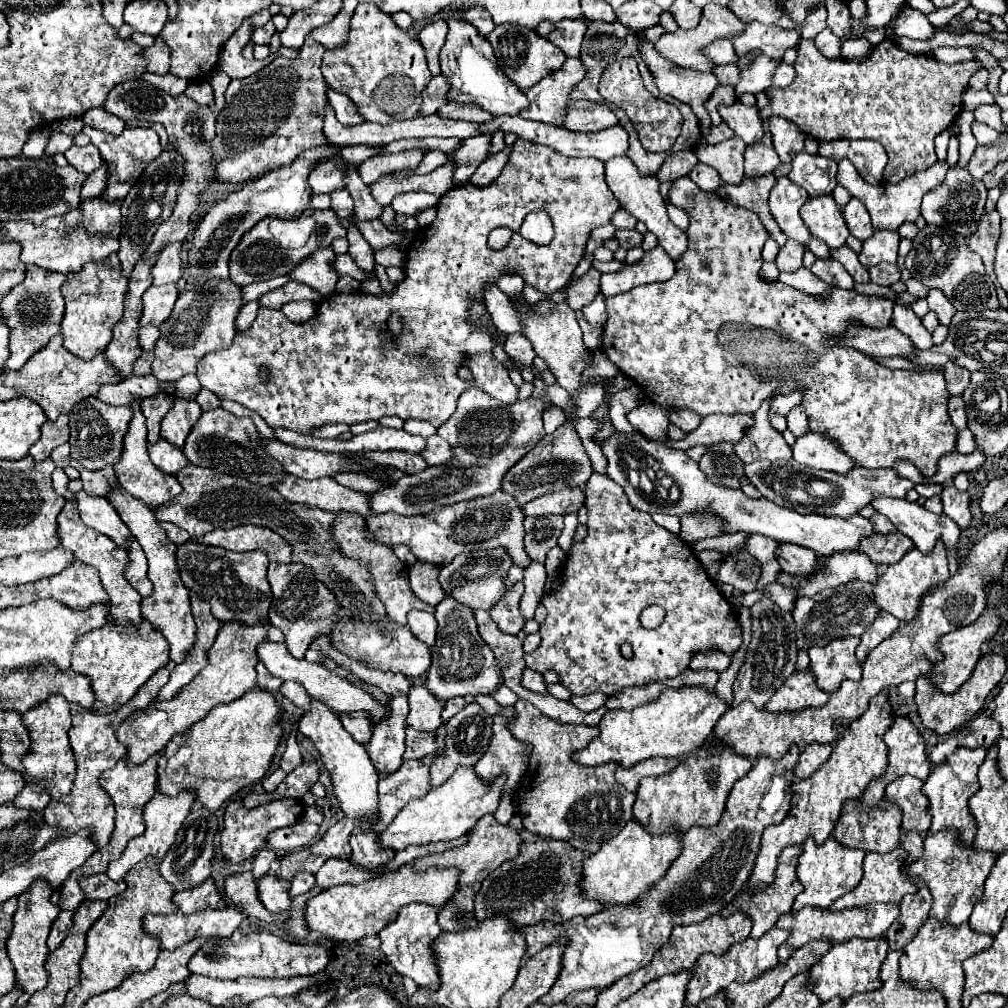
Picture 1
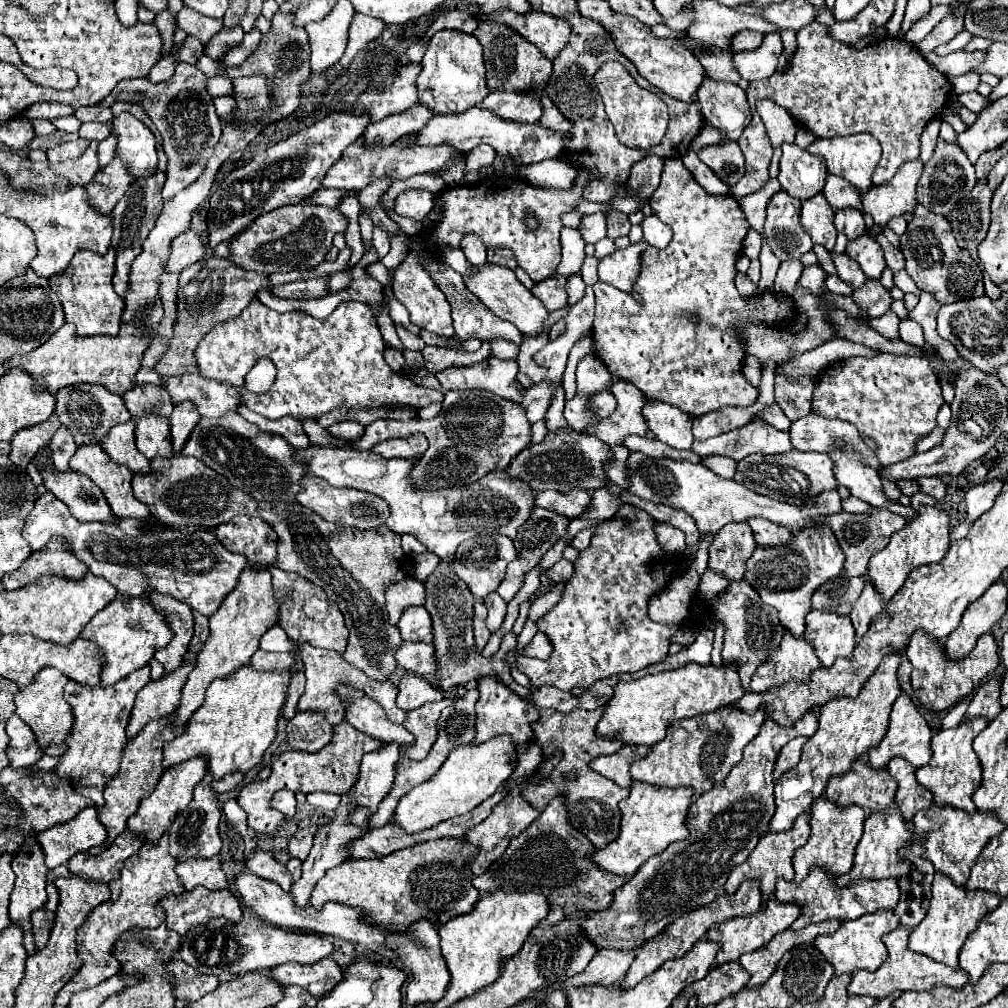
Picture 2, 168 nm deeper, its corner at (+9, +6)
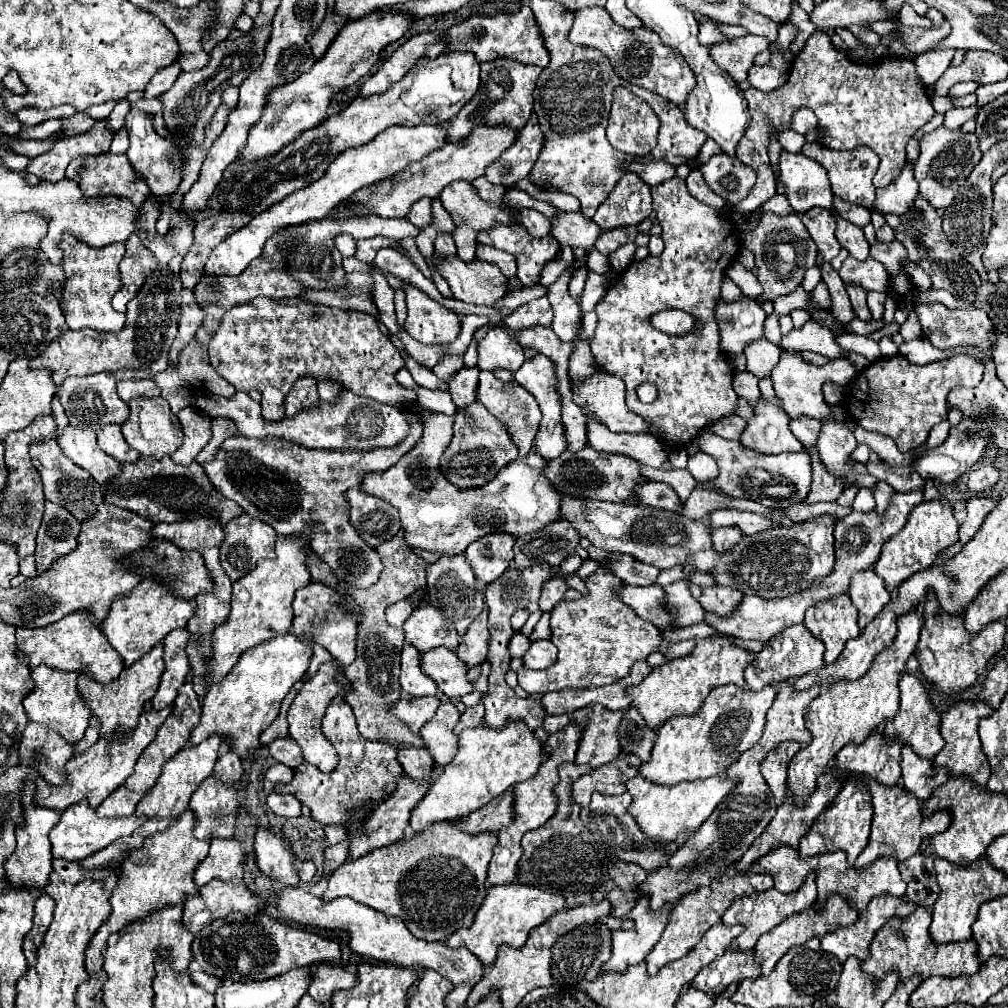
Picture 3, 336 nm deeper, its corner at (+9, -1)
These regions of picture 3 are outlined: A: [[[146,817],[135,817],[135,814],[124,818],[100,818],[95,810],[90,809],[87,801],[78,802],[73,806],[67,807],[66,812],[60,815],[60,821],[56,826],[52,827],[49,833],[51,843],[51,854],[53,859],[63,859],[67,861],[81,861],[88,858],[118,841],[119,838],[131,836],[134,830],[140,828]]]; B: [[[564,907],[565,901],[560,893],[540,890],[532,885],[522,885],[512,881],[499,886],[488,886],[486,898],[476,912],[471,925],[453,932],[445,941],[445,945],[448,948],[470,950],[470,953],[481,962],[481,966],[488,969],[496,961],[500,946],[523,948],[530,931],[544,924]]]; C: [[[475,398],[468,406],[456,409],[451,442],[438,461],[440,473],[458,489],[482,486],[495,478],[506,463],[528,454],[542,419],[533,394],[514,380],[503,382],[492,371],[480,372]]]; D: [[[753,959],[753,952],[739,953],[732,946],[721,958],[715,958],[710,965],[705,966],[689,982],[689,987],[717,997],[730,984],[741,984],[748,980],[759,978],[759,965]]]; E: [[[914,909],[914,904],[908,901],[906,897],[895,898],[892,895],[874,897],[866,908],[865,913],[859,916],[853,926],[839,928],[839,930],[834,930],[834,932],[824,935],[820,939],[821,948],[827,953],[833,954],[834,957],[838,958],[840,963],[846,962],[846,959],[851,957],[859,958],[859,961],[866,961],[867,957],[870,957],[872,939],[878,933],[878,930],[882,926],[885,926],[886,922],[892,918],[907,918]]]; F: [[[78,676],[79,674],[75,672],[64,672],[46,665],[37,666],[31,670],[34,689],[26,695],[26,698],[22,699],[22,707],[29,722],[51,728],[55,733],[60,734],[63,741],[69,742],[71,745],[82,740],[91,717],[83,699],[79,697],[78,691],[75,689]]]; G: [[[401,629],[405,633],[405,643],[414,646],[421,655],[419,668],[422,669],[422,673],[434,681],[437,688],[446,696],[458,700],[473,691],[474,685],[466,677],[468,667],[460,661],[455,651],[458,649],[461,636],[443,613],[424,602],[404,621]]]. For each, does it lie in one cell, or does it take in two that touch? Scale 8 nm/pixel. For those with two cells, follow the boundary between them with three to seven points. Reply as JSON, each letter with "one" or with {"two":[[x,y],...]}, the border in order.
{"A":"one","B":"one","C":{"two":[[476,401],[479,401],[507,427],[509,435],[517,447],[519,456]]},"D":"one","E":"one","F":"one","G":{"two":[[454,651],[444,646],[438,646],[420,654]]}}

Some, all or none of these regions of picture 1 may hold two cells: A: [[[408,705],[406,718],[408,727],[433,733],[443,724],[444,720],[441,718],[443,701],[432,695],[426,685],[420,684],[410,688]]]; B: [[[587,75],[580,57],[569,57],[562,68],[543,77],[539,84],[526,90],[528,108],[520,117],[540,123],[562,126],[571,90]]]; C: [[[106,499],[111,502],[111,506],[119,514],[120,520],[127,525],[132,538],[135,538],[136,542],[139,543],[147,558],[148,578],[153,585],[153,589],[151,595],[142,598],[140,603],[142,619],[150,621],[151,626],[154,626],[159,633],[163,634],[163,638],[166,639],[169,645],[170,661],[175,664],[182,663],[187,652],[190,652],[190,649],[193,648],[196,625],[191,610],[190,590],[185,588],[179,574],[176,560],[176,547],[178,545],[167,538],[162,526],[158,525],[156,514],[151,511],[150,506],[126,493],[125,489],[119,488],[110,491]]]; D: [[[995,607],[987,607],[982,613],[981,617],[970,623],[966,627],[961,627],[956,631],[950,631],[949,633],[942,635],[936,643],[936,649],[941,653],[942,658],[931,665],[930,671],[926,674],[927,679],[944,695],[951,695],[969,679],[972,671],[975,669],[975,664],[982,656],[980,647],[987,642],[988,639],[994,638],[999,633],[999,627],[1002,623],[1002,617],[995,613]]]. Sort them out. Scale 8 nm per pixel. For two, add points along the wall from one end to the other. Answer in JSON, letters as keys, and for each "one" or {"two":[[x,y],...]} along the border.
{"A":"one","B":"one","C":"one","D":"one"}

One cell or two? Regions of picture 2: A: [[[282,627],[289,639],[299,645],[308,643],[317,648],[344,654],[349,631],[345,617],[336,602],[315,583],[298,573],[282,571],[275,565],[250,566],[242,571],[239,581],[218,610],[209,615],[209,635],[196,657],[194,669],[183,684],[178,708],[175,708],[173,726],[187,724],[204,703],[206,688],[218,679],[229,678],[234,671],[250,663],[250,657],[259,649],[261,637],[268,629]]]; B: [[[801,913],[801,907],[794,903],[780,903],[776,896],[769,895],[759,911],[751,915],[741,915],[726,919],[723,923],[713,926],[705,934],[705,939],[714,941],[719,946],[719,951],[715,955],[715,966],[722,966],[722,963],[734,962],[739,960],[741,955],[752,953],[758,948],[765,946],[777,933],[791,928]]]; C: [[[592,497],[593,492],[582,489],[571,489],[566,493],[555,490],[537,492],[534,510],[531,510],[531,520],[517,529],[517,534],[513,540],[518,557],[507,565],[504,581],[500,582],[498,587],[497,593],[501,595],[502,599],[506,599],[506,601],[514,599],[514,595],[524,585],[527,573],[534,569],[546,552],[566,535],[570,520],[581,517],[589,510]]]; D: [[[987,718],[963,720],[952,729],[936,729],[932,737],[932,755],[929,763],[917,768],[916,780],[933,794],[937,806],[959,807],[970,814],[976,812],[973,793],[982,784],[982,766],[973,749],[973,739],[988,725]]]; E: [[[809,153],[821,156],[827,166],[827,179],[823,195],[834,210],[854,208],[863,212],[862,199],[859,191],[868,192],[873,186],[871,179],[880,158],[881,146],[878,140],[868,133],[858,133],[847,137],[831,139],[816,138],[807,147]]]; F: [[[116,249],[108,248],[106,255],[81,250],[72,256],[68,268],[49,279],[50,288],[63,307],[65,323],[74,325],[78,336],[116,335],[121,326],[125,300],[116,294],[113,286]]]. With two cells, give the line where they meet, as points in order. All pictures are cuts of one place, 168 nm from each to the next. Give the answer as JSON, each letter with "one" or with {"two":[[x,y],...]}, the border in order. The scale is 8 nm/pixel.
{"A":{"two":[[270,565],[268,570],[273,584],[273,594],[278,606],[278,625]]},"B":"one","C":{"two":[[535,506],[548,508],[570,519]]},"D":"one","E":{"two":[[827,174],[830,173],[843,178],[858,191]]},"F":"one"}

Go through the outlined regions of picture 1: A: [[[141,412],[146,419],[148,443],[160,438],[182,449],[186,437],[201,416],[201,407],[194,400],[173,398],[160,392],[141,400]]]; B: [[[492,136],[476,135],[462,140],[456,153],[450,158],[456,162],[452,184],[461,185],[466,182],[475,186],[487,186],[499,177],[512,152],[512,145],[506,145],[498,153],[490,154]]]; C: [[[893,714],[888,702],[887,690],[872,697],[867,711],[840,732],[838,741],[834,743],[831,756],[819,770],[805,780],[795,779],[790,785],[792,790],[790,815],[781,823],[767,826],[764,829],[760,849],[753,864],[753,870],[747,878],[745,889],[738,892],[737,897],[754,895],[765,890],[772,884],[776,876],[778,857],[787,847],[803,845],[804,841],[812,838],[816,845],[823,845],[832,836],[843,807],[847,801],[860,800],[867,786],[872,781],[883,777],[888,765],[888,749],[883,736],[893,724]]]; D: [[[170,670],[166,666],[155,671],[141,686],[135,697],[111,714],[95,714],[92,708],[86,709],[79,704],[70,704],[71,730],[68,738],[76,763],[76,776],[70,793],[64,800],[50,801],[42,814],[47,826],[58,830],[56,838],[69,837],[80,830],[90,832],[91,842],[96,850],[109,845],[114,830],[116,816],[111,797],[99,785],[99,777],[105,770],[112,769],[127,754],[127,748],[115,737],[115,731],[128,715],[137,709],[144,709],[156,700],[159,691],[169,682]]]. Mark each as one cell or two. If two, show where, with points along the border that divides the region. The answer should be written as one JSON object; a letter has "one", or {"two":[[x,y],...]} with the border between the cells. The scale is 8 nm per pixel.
{"A":{"two":[[174,398],[171,406],[159,421],[160,437]]},"B":{"two":[[490,154],[476,167],[468,178],[469,181]]},"C":"one","D":"one"}

